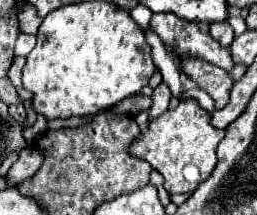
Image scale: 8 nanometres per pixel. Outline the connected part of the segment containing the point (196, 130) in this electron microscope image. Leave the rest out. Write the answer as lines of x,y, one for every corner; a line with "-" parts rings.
185,99
177,105
177,109
167,109
157,119
151,119
147,131
139,133
127,153
147,161
155,171
159,171
169,195
191,195
197,185
209,177
209,171
213,171
213,165
217,163
215,149
223,137
225,133
211,125
211,115
195,99

